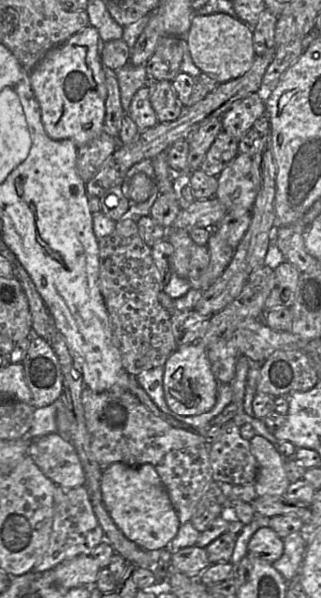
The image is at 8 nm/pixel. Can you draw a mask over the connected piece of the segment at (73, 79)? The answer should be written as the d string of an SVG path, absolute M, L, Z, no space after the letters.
M91 25L49 50L30 73L41 121L53 140L69 139L79 148L104 131L107 88L101 60L102 41Z

